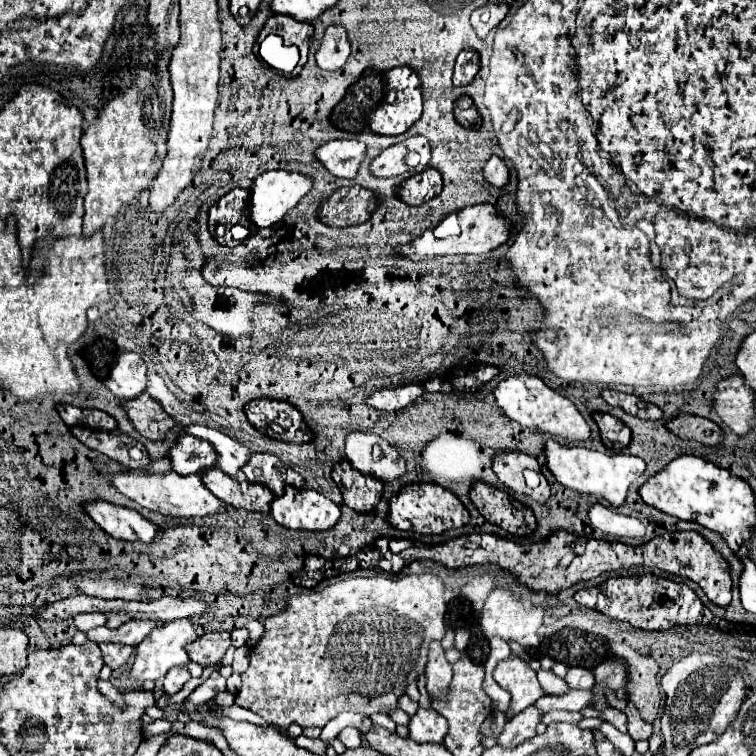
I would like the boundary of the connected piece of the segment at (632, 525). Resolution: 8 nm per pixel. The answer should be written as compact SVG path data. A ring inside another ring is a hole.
M595 503L589 509L589 519L591 525L607 533L611 539L621 541L621 539L639 539L645 535L645 525L639 519L625 517L621 513L615 513L601 503Z

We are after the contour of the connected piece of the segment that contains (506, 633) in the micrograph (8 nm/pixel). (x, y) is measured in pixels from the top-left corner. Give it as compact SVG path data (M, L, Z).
M495 589L487 597L479 617L479 627L487 641L491 637L501 637L507 643L515 641L525 649L539 645L537 629L541 623L543 609L525 609L525 605L517 601L507 589Z

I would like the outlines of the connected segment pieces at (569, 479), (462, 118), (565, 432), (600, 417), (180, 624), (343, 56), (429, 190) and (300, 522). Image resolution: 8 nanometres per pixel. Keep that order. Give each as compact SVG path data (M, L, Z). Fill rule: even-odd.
M553 439L547 441L545 445L545 453L547 453L547 465L551 469L551 473L555 475L555 479L579 493L591 493L597 497L603 497L605 501L609 501L613 507L621 507L627 501L627 491L633 483L633 479L641 477L645 473L645 461L641 461L635 455L627 455L627 453L617 453L617 455L607 455L607 453L599 453L599 451L591 451L585 447L571 447L571 445L563 445L557 443Z
M461 95L455 101L455 119L469 129L481 127L481 115L479 115L479 111L477 111L477 107L469 95Z
M515 375L497 385L493 391L497 403L505 411L505 415L513 421L523 419L523 427L527 429L543 429L551 437L559 437L567 443L581 443L591 437L591 427L575 407L575 403L563 395L559 395L555 389L545 385L535 375Z
M593 413L593 419L597 421L597 425L601 429L601 439L607 449L623 451L631 443L631 433L623 421L619 421L607 413Z
M175 619L175 621L169 621L165 625L155 627L149 633L149 637L145 637L145 641L141 641L137 645L137 649L135 649L135 663L131 667L129 677L133 681L139 681L139 683L161 679L171 667L185 665L189 661L187 651L185 651L185 645L189 645L195 639L197 639L197 633L195 633L195 627L191 625L189 619Z
M331 25L323 35L323 41L315 57L321 69L335 71L345 65L349 53L351 53L351 45L347 39L347 31L341 25Z
M425 169L401 183L399 197L409 205L423 205L429 199L437 197L441 189L443 189L441 173L437 169Z
M291 485L281 497L275 497L271 515L287 529L305 531L327 531L341 519L341 511L331 499L313 489L297 489Z

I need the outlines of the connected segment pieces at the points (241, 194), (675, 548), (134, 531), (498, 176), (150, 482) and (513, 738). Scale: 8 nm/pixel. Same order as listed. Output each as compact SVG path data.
M233 189L227 195L223 195L211 209L209 209L209 227L225 225L227 235L223 237L225 243L233 243L229 235L229 227L239 223L245 227L253 227L253 221L249 221L249 189Z
M687 531L687 533L667 533L659 539L653 539L641 547L643 563L651 565L659 571L673 573L673 575L685 575L689 577L693 571L693 581L707 593L709 601L717 607L729 607L731 605L731 567L723 559L723 555L699 533Z
M107 501L89 503L85 505L85 509L89 517L93 517L93 521L115 539L123 539L129 543L135 541L153 543L155 537L161 535L161 529L155 523L147 521L143 515L139 515L133 509L119 507Z
M493 155L493 157L485 163L483 175L485 175L485 179L487 179L491 185L495 185L495 187L503 187L503 185L509 181L509 169L507 169L505 161L503 161L501 157L497 157L497 155Z
M115 473L113 475L113 485L127 495L129 499L133 499L135 503L139 503L141 507L147 507L151 511L157 511L161 515L169 515L169 517L207 517L207 515L215 515L223 503L221 499L217 499L203 483L201 475L187 475L181 477L177 473L167 473L167 475L131 475L131 473Z
M533 705L527 707L525 711L521 711L519 715L507 721L505 729L497 735L497 745L501 745L503 749L515 749L517 745L521 745L523 741L535 735L535 727L539 721L541 721L541 713L537 713Z

